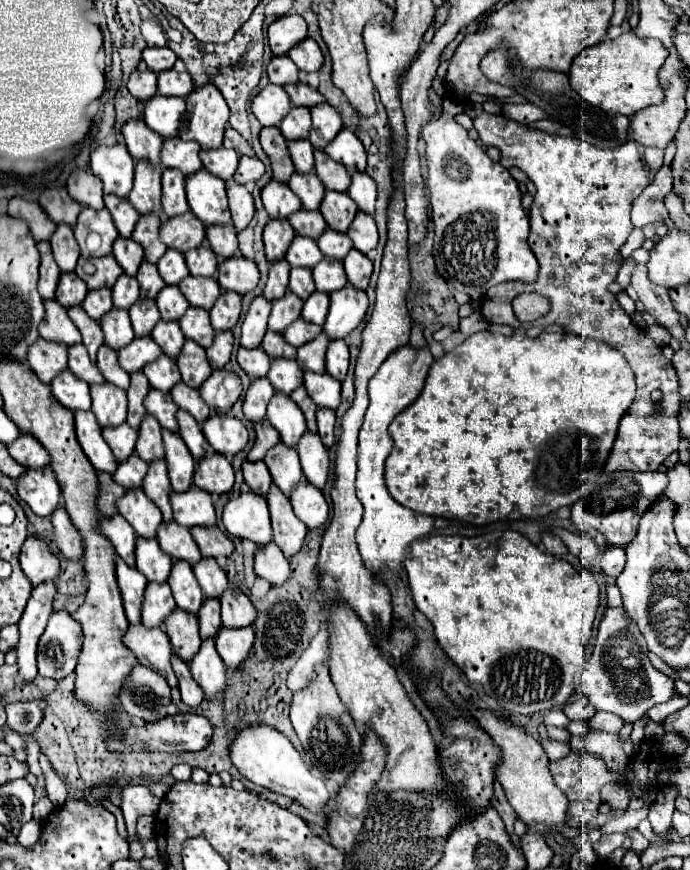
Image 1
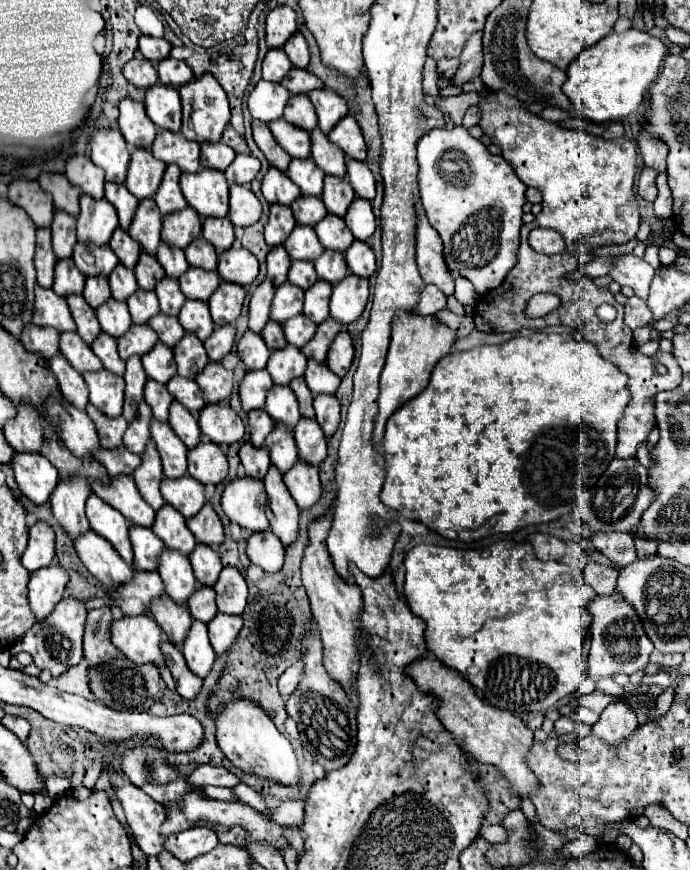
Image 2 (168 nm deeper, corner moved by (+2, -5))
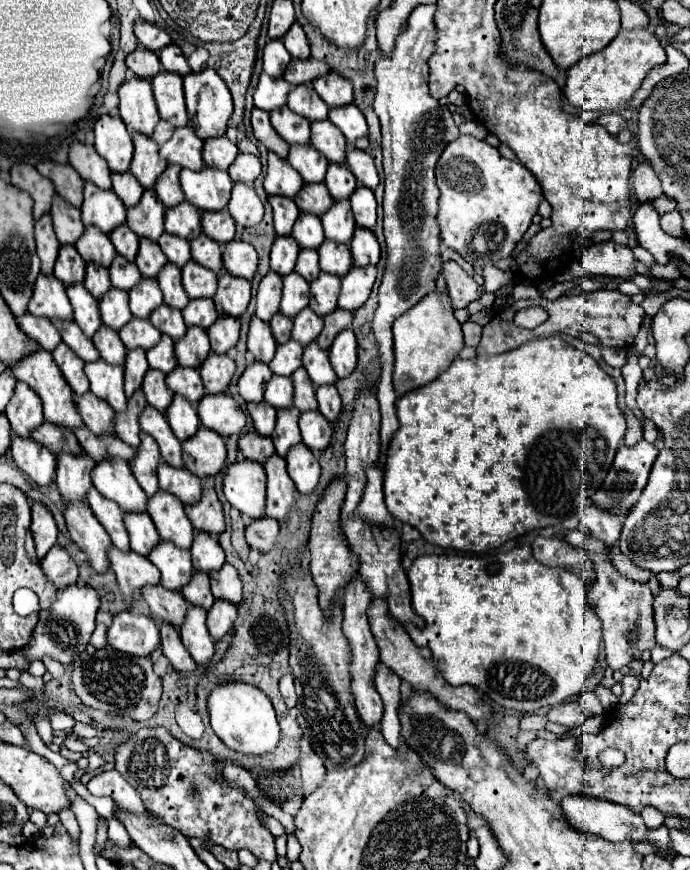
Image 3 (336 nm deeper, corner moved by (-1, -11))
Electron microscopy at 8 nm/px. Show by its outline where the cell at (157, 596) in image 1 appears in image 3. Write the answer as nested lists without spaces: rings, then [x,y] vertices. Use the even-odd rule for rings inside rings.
[[[112,545],[108,549],[108,559],[126,601],[140,597],[144,585],[160,583],[160,571],[156,571],[156,565],[152,565],[150,559],[144,555],[138,555],[134,551],[120,551]]]

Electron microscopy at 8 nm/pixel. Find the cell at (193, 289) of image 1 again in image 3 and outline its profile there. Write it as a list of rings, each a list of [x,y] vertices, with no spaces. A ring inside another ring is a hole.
[[[192,259],[182,267],[182,285],[190,299],[214,297],[216,279],[218,279],[216,273],[208,271],[206,267],[202,267],[200,263],[196,263]]]

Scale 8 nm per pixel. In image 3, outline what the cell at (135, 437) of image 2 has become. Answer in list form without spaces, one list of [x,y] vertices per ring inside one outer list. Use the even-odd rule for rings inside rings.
[[[136,389],[134,395],[128,399],[128,407],[122,413],[114,415],[114,433],[128,445],[138,447],[140,445],[140,411],[144,411],[146,407],[146,399],[142,389]]]

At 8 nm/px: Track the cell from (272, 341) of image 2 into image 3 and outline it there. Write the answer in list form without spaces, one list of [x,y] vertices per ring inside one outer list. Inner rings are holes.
[[[276,313],[270,319],[270,325],[272,325],[272,333],[274,333],[274,339],[278,345],[282,345],[290,339],[290,335],[292,335],[292,319],[290,317]]]

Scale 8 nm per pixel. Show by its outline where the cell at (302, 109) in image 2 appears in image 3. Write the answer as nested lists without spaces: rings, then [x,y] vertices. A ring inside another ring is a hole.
[[[312,85],[292,87],[292,91],[288,95],[288,107],[294,113],[298,113],[310,121],[328,117],[328,105],[320,99],[320,95],[316,95]]]

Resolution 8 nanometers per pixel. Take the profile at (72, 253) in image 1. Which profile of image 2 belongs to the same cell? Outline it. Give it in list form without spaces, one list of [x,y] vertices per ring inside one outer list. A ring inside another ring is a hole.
[[[55,211],[51,233],[53,233],[53,253],[59,261],[73,257],[73,247],[77,243],[77,239],[75,239],[75,221],[77,219],[73,215]]]

